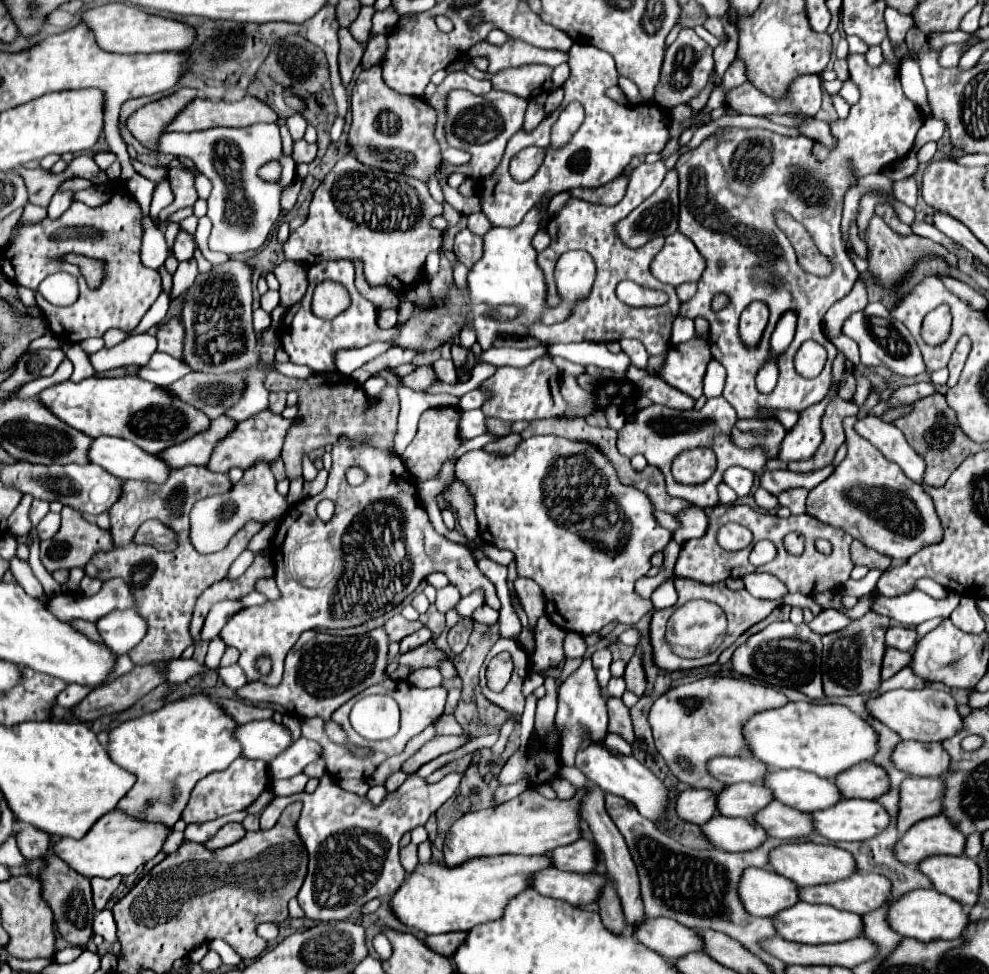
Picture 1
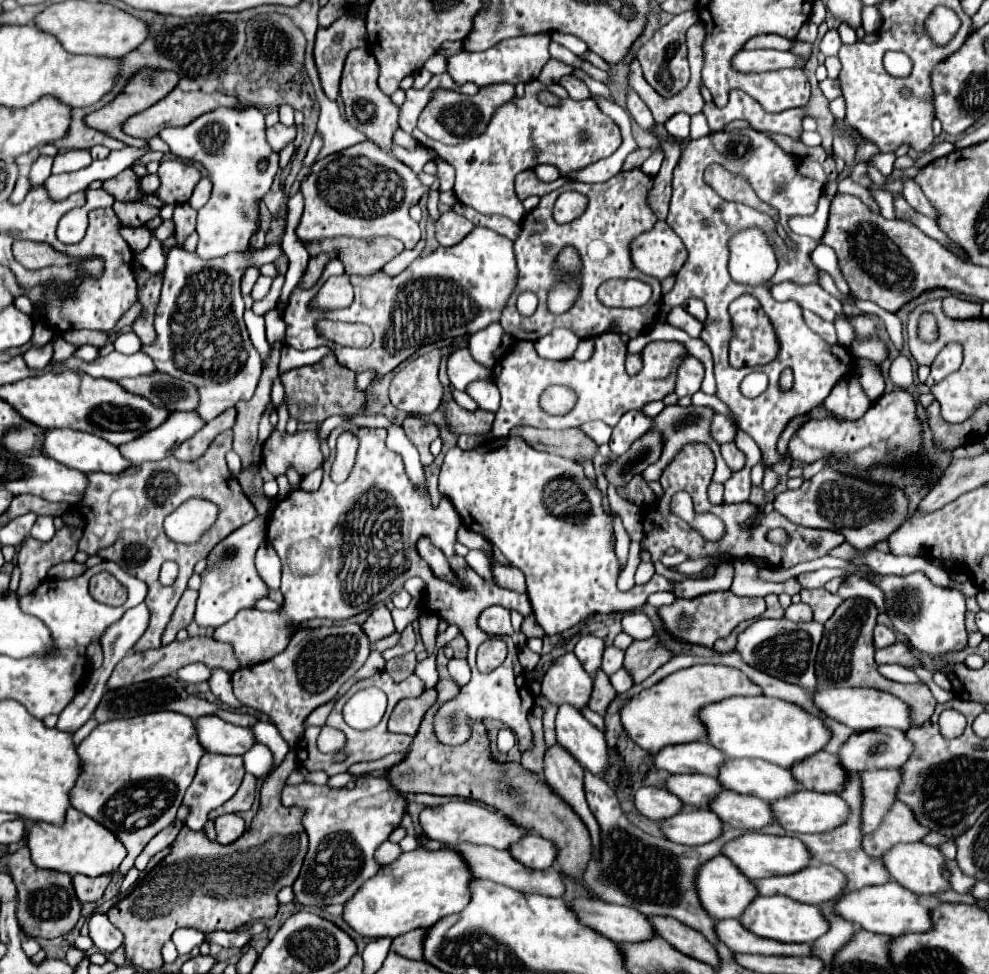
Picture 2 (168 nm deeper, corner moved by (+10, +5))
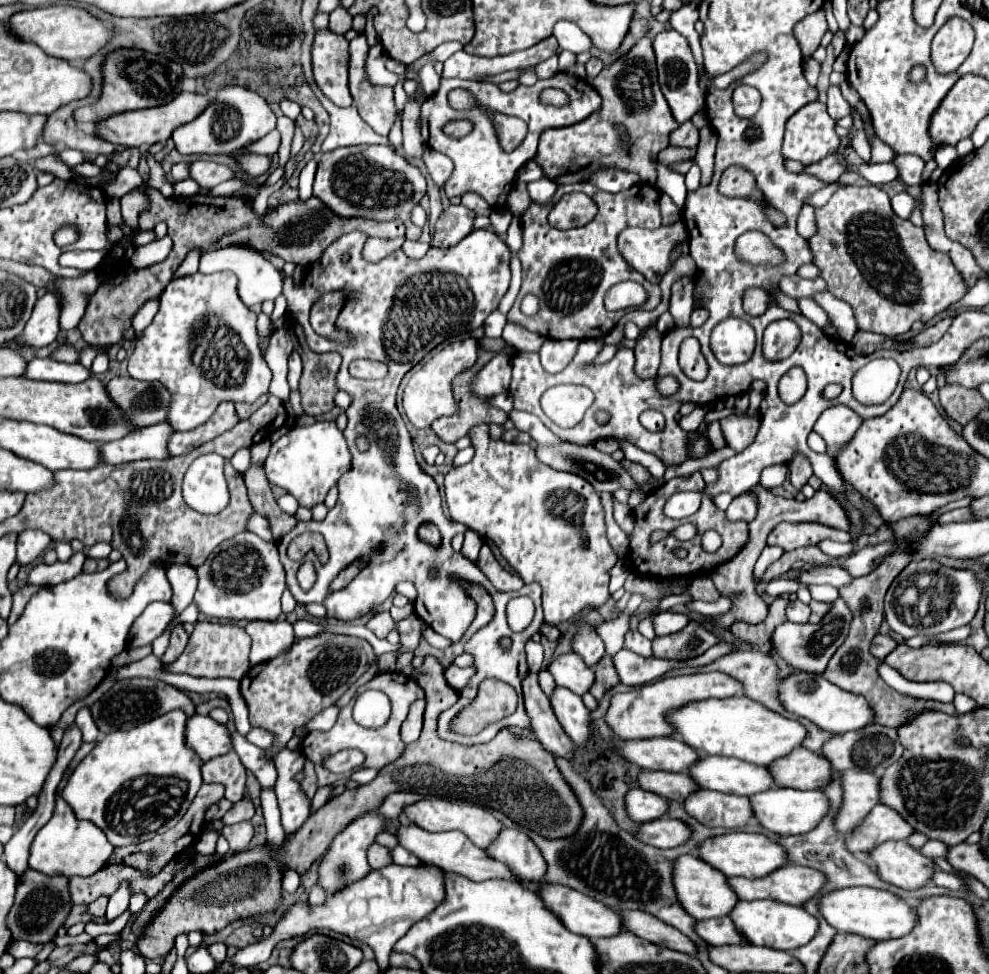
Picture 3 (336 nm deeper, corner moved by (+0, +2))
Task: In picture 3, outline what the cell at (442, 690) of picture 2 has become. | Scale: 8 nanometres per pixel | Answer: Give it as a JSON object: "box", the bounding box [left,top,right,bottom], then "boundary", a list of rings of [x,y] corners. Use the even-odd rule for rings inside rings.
{"box":[137,660,583,958],"boundary":[[[425,660],[419,668],[413,668],[411,678],[425,690],[425,724],[421,736],[413,744],[407,744],[397,760],[381,768],[375,780],[365,786],[357,786],[355,790],[345,790],[341,796],[321,806],[307,818],[297,834],[285,840],[283,850],[257,846],[253,850],[223,858],[185,882],[149,924],[147,934],[137,942],[137,950],[143,958],[161,958],[169,954],[177,934],[187,934],[191,930],[213,934],[233,920],[275,910],[281,902],[283,868],[293,868],[299,874],[307,872],[347,824],[377,810],[381,800],[395,790],[455,798],[499,810],[515,824],[549,838],[569,836],[577,830],[583,816],[581,806],[569,784],[559,774],[553,756],[545,752],[539,742],[531,742],[531,738],[517,740],[517,734],[511,734],[507,728],[499,732],[499,738],[475,746],[441,740],[437,736],[437,718],[459,700],[459,692],[447,684],[443,674],[435,674],[435,664],[425,664]]]}

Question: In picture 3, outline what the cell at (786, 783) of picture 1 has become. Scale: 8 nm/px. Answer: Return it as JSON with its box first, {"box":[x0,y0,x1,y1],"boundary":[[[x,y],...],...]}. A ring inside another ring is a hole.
{"box":[687,756,775,796],"boundary":[[[701,756],[687,774],[699,788],[737,796],[751,796],[775,788],[767,768],[727,756]]]}

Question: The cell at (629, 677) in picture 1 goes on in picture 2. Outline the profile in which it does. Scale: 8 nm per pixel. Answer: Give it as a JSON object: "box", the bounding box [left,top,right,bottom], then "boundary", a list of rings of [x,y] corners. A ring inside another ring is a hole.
{"box":[623,637,671,683],"boundary":[[[655,637],[645,641],[633,641],[625,651],[623,667],[631,673],[633,683],[645,681],[651,673],[655,673],[663,663],[671,659],[671,651],[663,649]]]}

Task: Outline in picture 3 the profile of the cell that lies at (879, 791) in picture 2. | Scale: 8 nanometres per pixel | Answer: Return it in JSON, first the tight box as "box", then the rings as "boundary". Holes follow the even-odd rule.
{"box":[835,770,879,834],"boundary":[[[843,770],[841,786],[843,786],[843,802],[835,816],[835,830],[849,834],[857,824],[871,812],[877,800],[877,784],[879,778],[869,772]]]}

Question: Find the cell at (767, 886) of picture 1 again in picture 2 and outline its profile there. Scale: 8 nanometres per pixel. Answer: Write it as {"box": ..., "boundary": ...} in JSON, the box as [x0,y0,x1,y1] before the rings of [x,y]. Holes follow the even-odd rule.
{"box":[699,855,759,919],"boundary":[[[725,855],[715,857],[715,861],[709,861],[699,871],[699,899],[703,901],[703,907],[711,913],[715,919],[739,919],[739,915],[759,897],[759,891],[755,889],[755,883],[745,877],[739,867],[735,867]]]}

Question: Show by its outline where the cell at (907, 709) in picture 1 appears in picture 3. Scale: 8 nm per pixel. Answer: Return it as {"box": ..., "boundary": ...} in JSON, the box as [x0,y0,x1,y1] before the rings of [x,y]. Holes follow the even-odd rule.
{"box":[777,670,873,734],"boundary":[[[795,670],[793,674],[789,674],[787,678],[781,680],[777,698],[789,714],[807,718],[809,722],[817,724],[819,728],[823,728],[831,734],[843,734],[849,730],[863,728],[865,724],[873,722],[873,710],[869,708],[869,704],[865,702],[863,696],[849,694],[849,692],[841,690],[839,686],[829,684],[829,680],[825,680],[825,676],[821,676],[821,674]]]}

